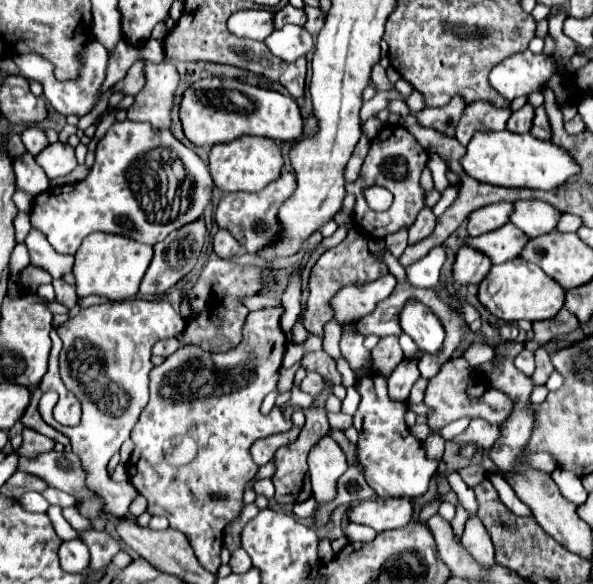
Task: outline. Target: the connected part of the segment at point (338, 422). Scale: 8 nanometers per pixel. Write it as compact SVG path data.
M326 412L328 416L328 422L332 428L338 428L338 430L344 430L348 426L352 426L352 416L346 416L342 412Z

